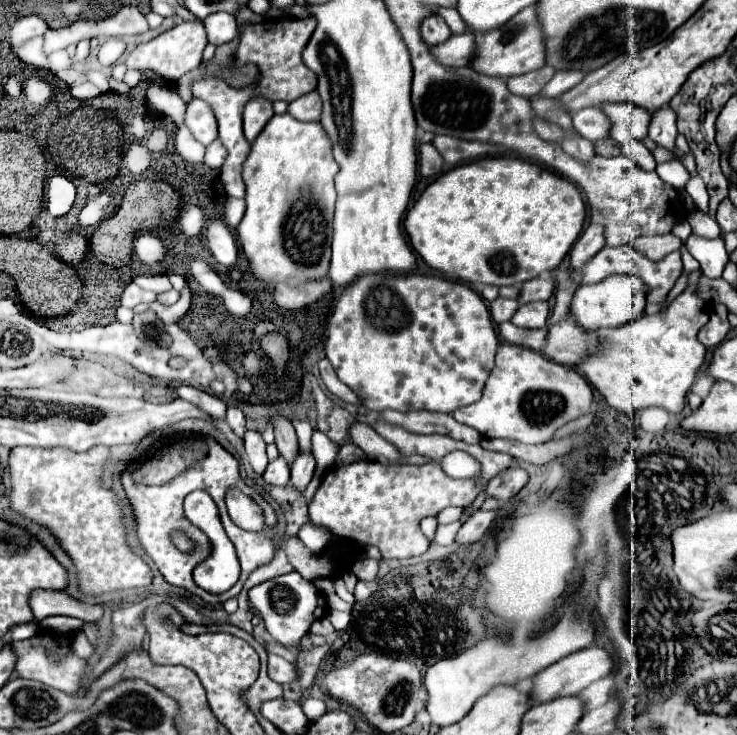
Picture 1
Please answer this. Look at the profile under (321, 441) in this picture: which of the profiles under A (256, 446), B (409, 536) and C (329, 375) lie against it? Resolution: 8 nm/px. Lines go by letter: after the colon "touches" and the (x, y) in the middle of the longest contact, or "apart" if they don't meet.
A: apart
B: touches (322, 479)
C: apart

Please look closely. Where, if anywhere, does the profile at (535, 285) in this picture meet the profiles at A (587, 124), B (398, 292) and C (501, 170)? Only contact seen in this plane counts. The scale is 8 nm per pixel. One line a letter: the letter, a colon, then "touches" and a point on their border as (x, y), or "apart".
A: apart
B: apart
C: touches (536, 277)

